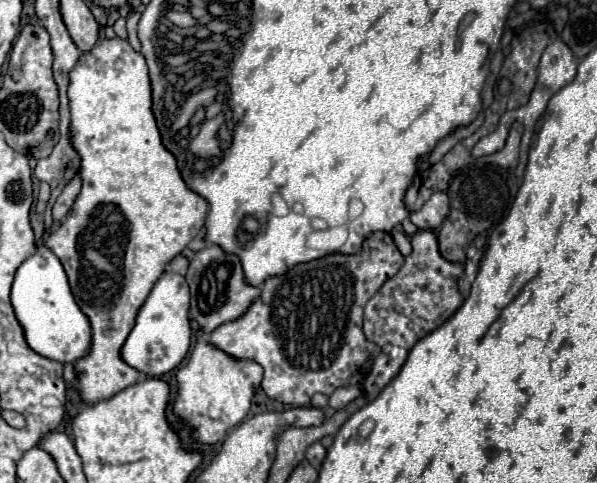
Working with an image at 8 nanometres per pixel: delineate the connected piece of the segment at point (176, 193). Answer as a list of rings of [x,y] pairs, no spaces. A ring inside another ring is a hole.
[[[99,38],[89,52],[83,52],[75,68],[69,72],[67,96],[71,110],[71,144],[81,158],[81,190],[61,226],[45,240],[45,246],[61,260],[71,292],[81,312],[87,314],[91,322],[91,350],[85,358],[75,362],[75,370],[83,400],[93,404],[107,400],[137,382],[139,372],[121,360],[121,346],[135,326],[135,316],[141,304],[163,274],[165,266],[173,256],[187,248],[199,230],[203,230],[209,206],[201,196],[187,188],[173,154],[161,144],[161,134],[151,112],[147,64],[141,52],[135,52],[127,40]]]

